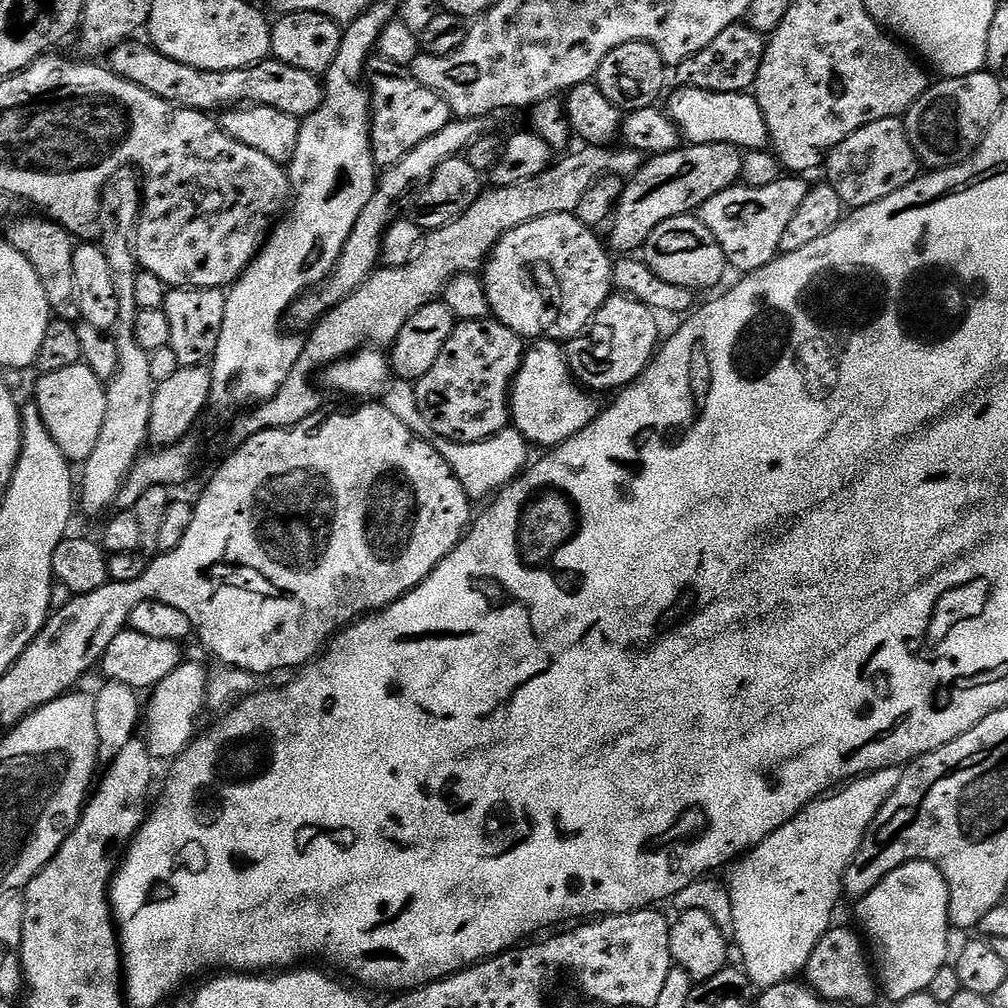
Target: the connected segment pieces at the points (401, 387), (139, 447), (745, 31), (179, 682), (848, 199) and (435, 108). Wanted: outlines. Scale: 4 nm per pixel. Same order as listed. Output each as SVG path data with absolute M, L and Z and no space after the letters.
M393 379L388 389L384 391L382 403L386 410L390 410L390 414L394 414L394 418L398 418L398 422L402 422L402 426L409 428L418 438L432 443L434 450L438 450L438 454L442 454L442 458L450 466L454 478L458 478L468 499L473 502L484 499L487 501L489 498L495 497L497 492L512 483L525 468L529 467L529 442L514 426L505 428L497 436L491 436L482 442L473 444L459 444L453 440L436 436L434 430L430 430L426 418L422 418L422 410L418 410L416 385L413 381Z
M124 244L107 245L106 251L110 274L114 274L114 290L118 290L118 322L114 329L118 366L116 373L106 384L106 418L102 422L102 431L98 433L98 443L94 445L94 454L90 454L90 458L83 461L84 473L81 476L79 473L78 476L79 507L81 504L88 516L101 515L100 517L115 505L124 479L145 451L144 444L149 443L150 410L154 406L157 385L154 378L150 378L149 353L142 346L138 346L136 341L138 309L134 298L134 278L138 265L135 251Z
M744 22L731 24L722 30L722 34L718 34L718 38L714 38L714 42L710 42L710 46L706 46L706 50L698 50L698 54L675 65L675 83L681 88L711 92L748 92L758 78L765 47L765 33L755 32Z
M182 662L162 682L151 689L152 701L146 704L146 747L157 761L168 760L180 755L197 735L196 719L204 712L209 673L204 673L203 663Z
M886 118L878 122L870 122L870 126L862 126L850 134L837 148L833 148L826 157L828 176L826 182L838 190L838 198L842 198L845 209L865 208L870 202L878 202L914 182L921 175L920 159L914 154L914 146L910 146L910 138L904 129L904 121L900 118Z
M373 58L366 69L366 87L372 102L372 157L381 169L397 164L418 142L434 138L442 126L453 120L450 106L434 90L422 86L389 60Z

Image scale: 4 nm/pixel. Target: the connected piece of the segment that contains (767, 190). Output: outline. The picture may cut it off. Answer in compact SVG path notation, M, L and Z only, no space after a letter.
M781 178L778 182L770 182L770 186L761 188L745 188L743 186L733 186L714 194L714 198L706 201L698 209L698 219L718 238L718 246L722 246L722 254L729 265L737 268L737 273L747 274L766 266L775 260L780 252L782 234L786 230L786 225L790 218L794 218L798 206L802 206L802 198L806 198L810 184L804 178Z

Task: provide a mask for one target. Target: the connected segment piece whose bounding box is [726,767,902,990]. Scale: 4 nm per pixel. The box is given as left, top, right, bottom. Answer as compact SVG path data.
M899 767L883 768L845 783L839 790L819 800L813 800L794 819L774 830L774 834L766 837L752 851L744 853L727 869L726 885L733 910L734 944L740 947L742 971L757 989L773 988L803 973L810 954L814 954L814 946L818 946L820 939L833 927L832 915L836 912L836 903L842 900L846 870L862 846L873 818L895 794L901 775Z

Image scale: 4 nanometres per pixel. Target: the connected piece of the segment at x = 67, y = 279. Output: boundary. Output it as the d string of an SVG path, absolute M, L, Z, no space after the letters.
M40 214L35 215L24 216L21 220L13 219L7 225L9 228L6 239L10 246L14 246L14 249L18 250L31 266L34 266L34 271L42 280L43 289L46 290L51 315L58 320L79 321L80 307L74 290L74 250L76 249L74 237L55 220Z

